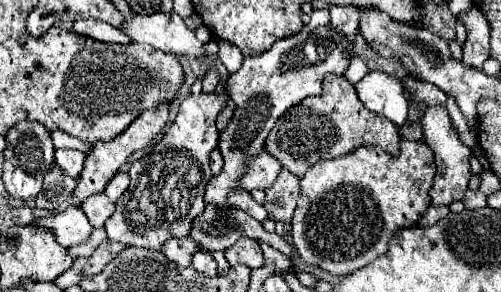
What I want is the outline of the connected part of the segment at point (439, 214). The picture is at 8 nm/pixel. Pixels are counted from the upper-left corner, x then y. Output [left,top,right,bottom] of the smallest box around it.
[419,206,449,228]

